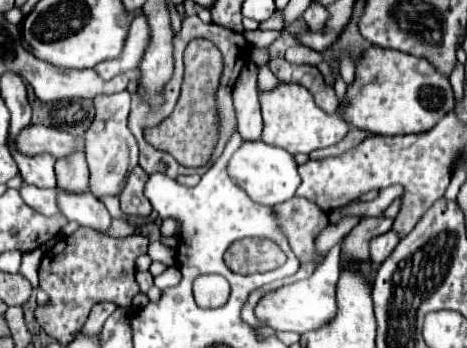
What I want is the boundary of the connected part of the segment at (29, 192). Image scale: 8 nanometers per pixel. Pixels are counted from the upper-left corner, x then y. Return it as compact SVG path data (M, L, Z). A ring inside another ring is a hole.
M22 185L20 195L32 209L36 209L42 215L50 217L60 213L60 207L56 201L56 189L40 189L34 185Z

